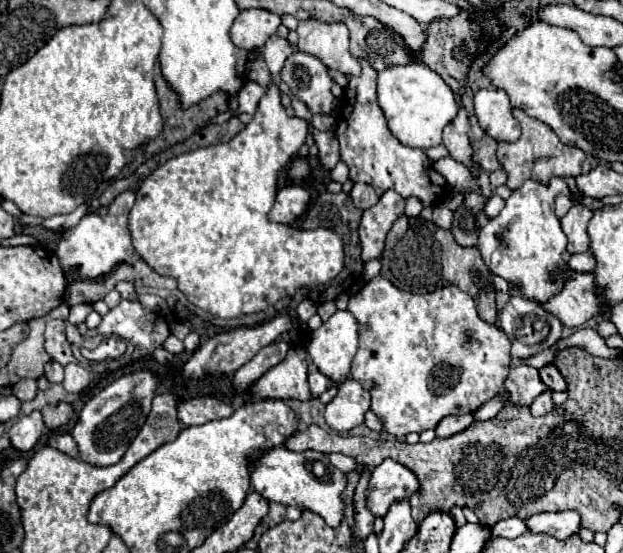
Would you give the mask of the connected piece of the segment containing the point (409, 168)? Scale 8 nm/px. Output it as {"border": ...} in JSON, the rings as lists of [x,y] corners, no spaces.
{"border":[[[360,59],[362,73],[360,77],[346,77],[348,85],[344,87],[344,97],[352,107],[350,115],[342,115],[344,131],[336,131],[340,141],[340,157],[350,167],[350,179],[368,183],[382,195],[388,189],[398,191],[404,199],[418,197],[426,207],[436,205],[444,199],[448,187],[446,179],[434,171],[426,153],[422,149],[412,149],[402,145],[386,125],[386,117],[376,99],[376,69],[368,63],[368,59]]]}

